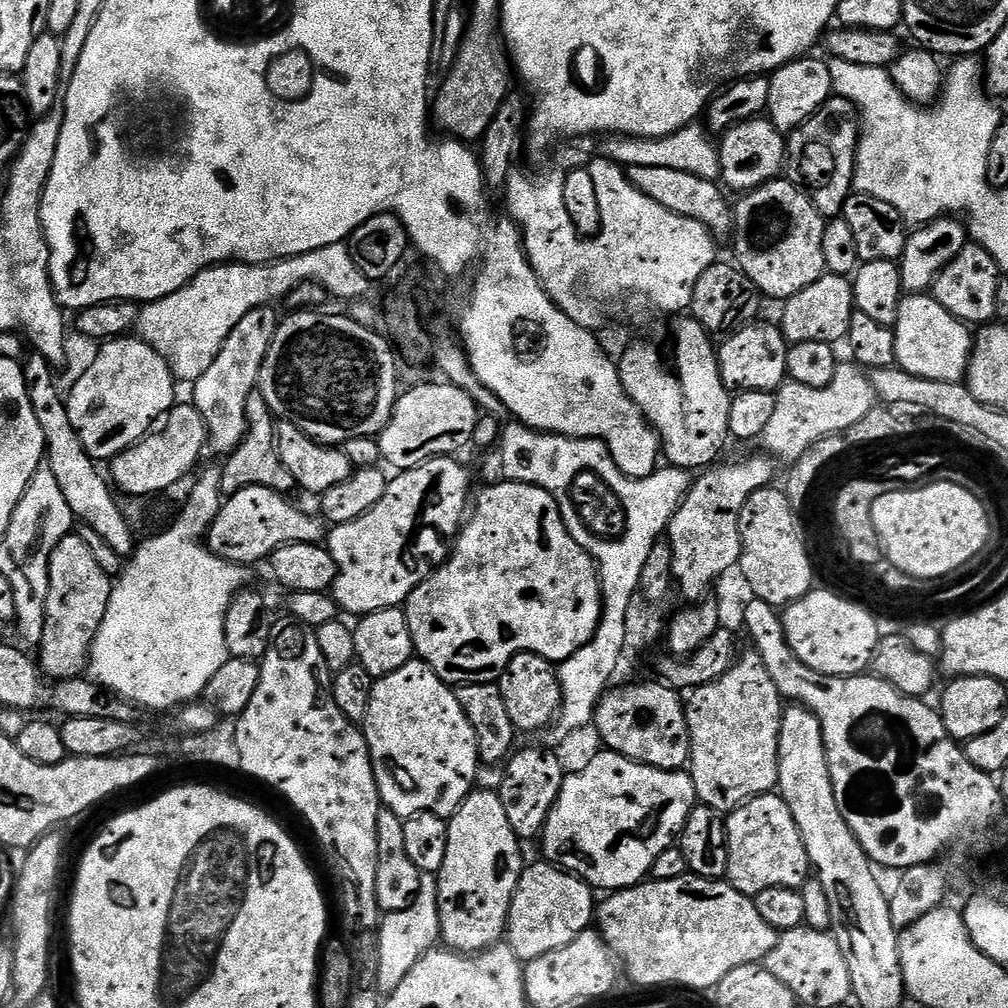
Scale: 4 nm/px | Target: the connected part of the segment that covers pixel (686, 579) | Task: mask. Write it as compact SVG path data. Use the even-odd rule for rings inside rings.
M768 454L760 456L748 456L745 460L736 460L733 464L717 463L707 470L701 471L692 481L692 486L680 508L674 514L674 518L668 523L666 539L672 548L672 579L677 593L685 596L685 601L696 602L705 595L704 592L713 587L719 576L726 570L740 562L740 551L742 550L742 538L740 537L740 515L742 506L759 488L769 487L776 476L776 468L773 457Z

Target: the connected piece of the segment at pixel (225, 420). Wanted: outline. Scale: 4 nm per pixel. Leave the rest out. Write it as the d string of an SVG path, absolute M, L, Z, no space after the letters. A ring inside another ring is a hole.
M265 306L250 310L234 330L230 330L230 338L222 346L218 358L210 362L210 370L202 374L194 382L196 388L190 396L191 403L195 404L208 427L209 453L227 457L242 442L242 438L248 429L246 422L246 398L250 393L257 391L260 383L260 371L262 362L266 358L268 343L274 338L278 315L275 307Z

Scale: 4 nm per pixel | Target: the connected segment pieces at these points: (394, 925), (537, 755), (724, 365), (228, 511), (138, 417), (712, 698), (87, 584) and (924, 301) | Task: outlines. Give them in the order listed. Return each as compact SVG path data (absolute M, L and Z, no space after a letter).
M421 875L418 898L406 910L387 913L380 921L380 936L374 955L374 971L376 970L375 987L387 994L398 990L402 978L414 970L414 962L422 959L426 953L433 951L440 940L440 919L438 918L438 890L436 876Z
M551 747L524 748L513 751L502 768L498 791L506 818L521 841L535 841L543 833L544 823L562 790L565 772Z
M753 322L746 325L741 332L719 345L720 377L724 385L728 387L729 393L750 390L776 392L786 380L788 374L786 358L790 345L775 323L760 323Z
M262 486L243 488L227 497L209 527L209 551L234 564L255 566L259 560L267 561L284 544L320 544L326 536L325 525L315 515L307 516L302 509L295 508L288 499L287 495Z
M117 338L110 340L99 345L100 353L92 360L92 365L81 374L76 380L76 385L72 388L72 393L67 393L66 403L68 406L68 413L70 414L70 426L74 426L74 430L78 434L78 438L82 442L82 446L91 454L92 459L97 462L110 462L118 454L122 454L122 450L126 450L130 446L134 446L140 440L144 439L149 432L153 431L156 419L167 417L168 413L172 411L174 405L177 403L178 397L176 397L176 387L178 387L178 381L175 376L172 375L170 366L162 358L160 354L155 352L149 344L139 338Z
M754 650L741 655L736 664L714 682L701 688L691 689L686 700L688 733L690 734L690 775L694 782L696 799L722 814L742 807L755 796L769 795L779 785L778 778L778 734L780 720L784 717L785 705L778 686L766 674L762 658Z
M79 534L61 535L55 541L48 561L48 597L44 629L38 645L38 663L45 677L53 681L75 680L85 675L92 643L106 618L106 606L110 602L113 577L98 566Z
M908 294L898 306L896 333L896 362L903 372L918 378L934 378L934 382L961 382L967 377L968 365L972 358L973 333L954 314L950 314L930 294Z

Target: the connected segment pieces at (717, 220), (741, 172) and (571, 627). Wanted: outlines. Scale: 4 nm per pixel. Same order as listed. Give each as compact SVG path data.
M634 166L627 169L626 175L634 187L642 190L646 198L654 198L658 206L666 206L666 210L674 210L674 214L702 222L717 242L731 241L734 208L730 200L728 204L725 189L717 181L686 174L686 170L665 170L662 166Z
M767 118L747 120L741 124L734 125L729 132L723 133L723 135L719 137L718 147L720 150L720 180L725 189L731 190L731 188L733 188L736 194L753 192L758 186L777 179L786 164L785 133L779 132L772 124L772 121Z
M507 478L501 481L501 484L492 484L489 488L482 489L480 493L479 491L475 493L474 507L455 537L456 545L454 543L451 545L447 560L408 595L403 605L410 626L410 638L415 655L424 663L429 664L434 674L438 674L438 678L442 678L450 686L490 684L499 681L506 666L520 652L533 652L547 660L563 662L578 650L582 650L582 646L586 646L590 638L594 638L604 613L604 599L600 593L600 573L596 567L596 560L585 548L578 546L574 538L570 538L570 530L566 530L566 522L562 518L555 498L546 490L533 484L523 484Z

